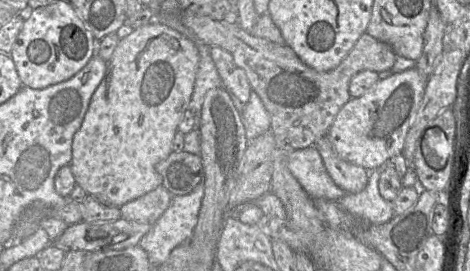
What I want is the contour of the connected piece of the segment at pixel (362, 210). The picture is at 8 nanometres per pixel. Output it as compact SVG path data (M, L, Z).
M380 169L367 171L369 177L365 188L357 193L346 193L338 204L352 218L364 224L384 224L395 216L393 202L386 201L379 193Z

